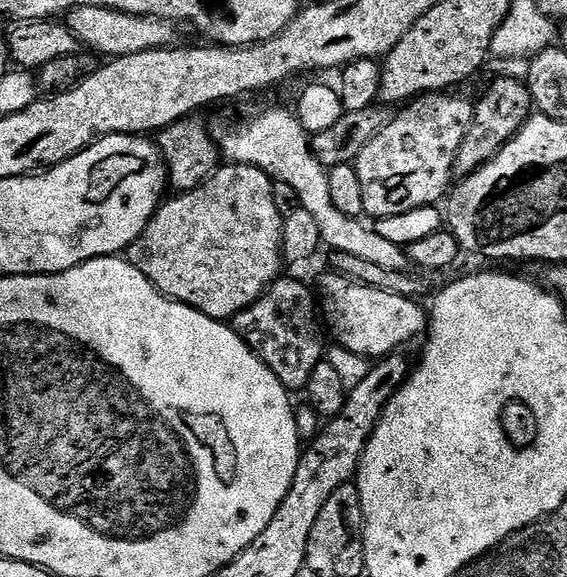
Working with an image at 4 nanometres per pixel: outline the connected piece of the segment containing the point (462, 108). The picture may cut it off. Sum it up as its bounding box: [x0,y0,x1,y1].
[354,95,474,218]

